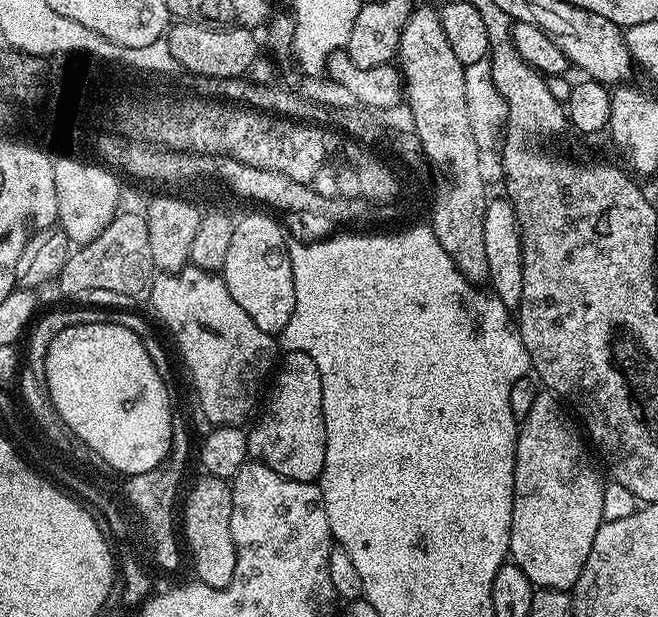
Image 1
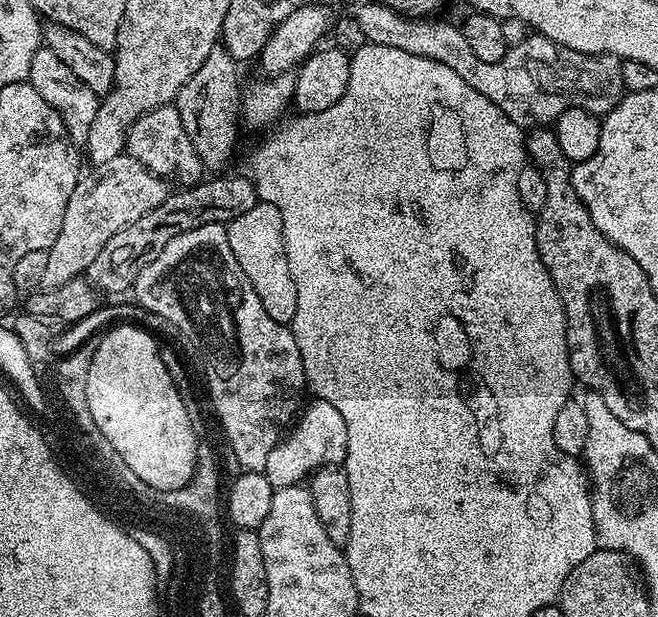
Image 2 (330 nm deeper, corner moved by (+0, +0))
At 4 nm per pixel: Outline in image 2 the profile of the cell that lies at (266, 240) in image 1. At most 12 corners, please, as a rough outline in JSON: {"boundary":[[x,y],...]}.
{"boundary":[[259,202],[226,227],[266,314],[291,325],[298,290],[282,214]]}

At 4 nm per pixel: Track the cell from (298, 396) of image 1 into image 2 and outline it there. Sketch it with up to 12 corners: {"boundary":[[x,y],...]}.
{"boundary":[[313,399],[266,457],[272,488],[343,465],[346,422]]}

